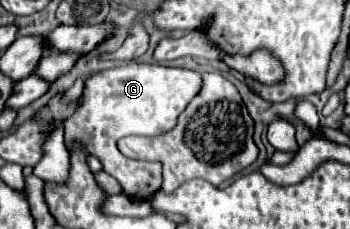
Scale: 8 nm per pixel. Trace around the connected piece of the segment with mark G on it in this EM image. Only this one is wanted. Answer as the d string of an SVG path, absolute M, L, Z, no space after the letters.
M130 62L126 66L118 66L118 68L108 68L108 70L96 72L96 74L88 76L84 80L80 106L64 122L66 140L72 142L72 138L74 138L74 142L84 144L86 150L102 162L104 172L108 172L110 176L114 176L122 184L124 194L128 194L128 196L134 194L136 198L150 198L156 190L160 190L160 184L162 184L162 166L160 166L160 162L130 160L118 150L116 142L120 138L132 136L132 134L156 136L156 134L164 134L164 132L172 130L176 126L176 120L178 120L180 112L190 104L190 100L200 92L200 88L202 88L202 78L200 78L198 72L184 70L184 68L168 68L168 66L160 66L160 64Z

